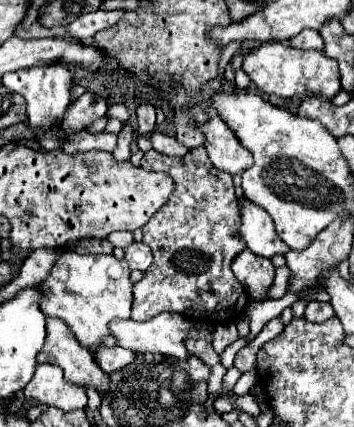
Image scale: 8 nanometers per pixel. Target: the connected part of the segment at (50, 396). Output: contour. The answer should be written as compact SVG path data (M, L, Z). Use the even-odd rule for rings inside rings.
M37 365L33 379L23 389L29 401L41 401L45 405L75 411L87 407L87 393L77 385L69 385L63 379L59 365Z

